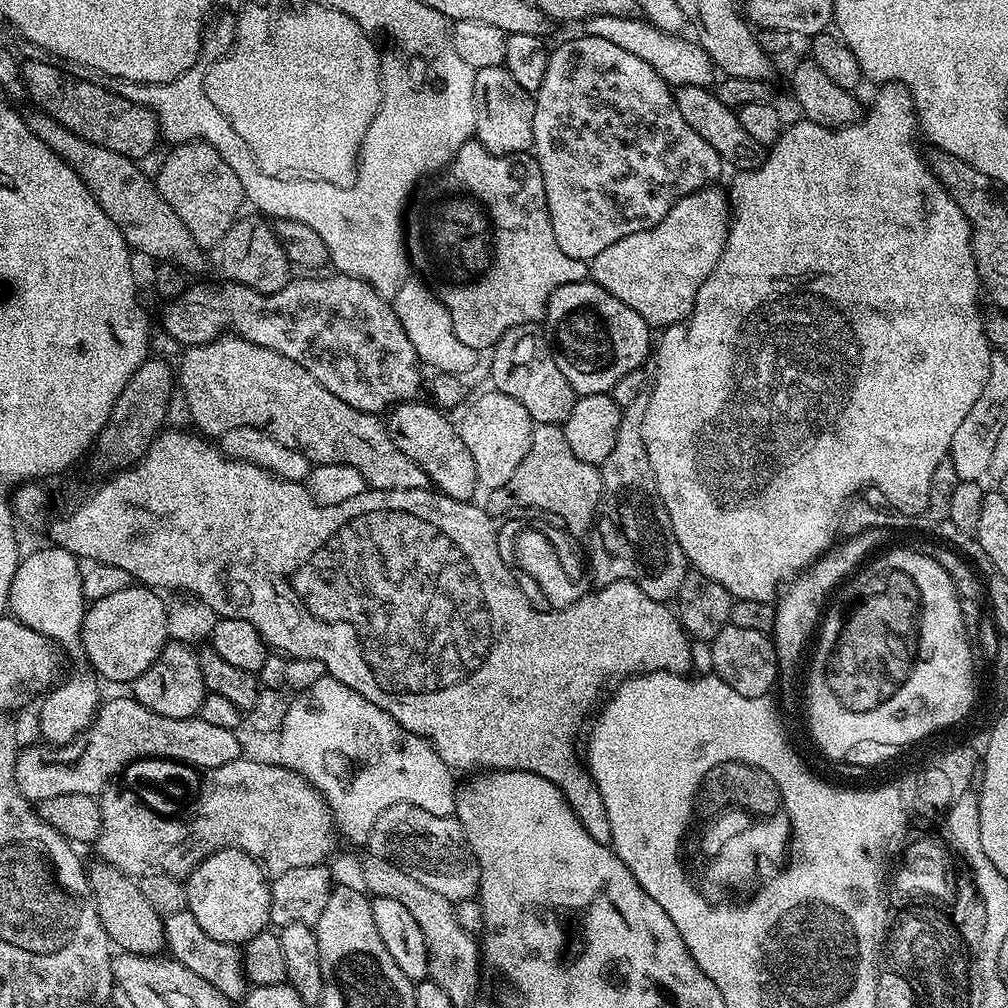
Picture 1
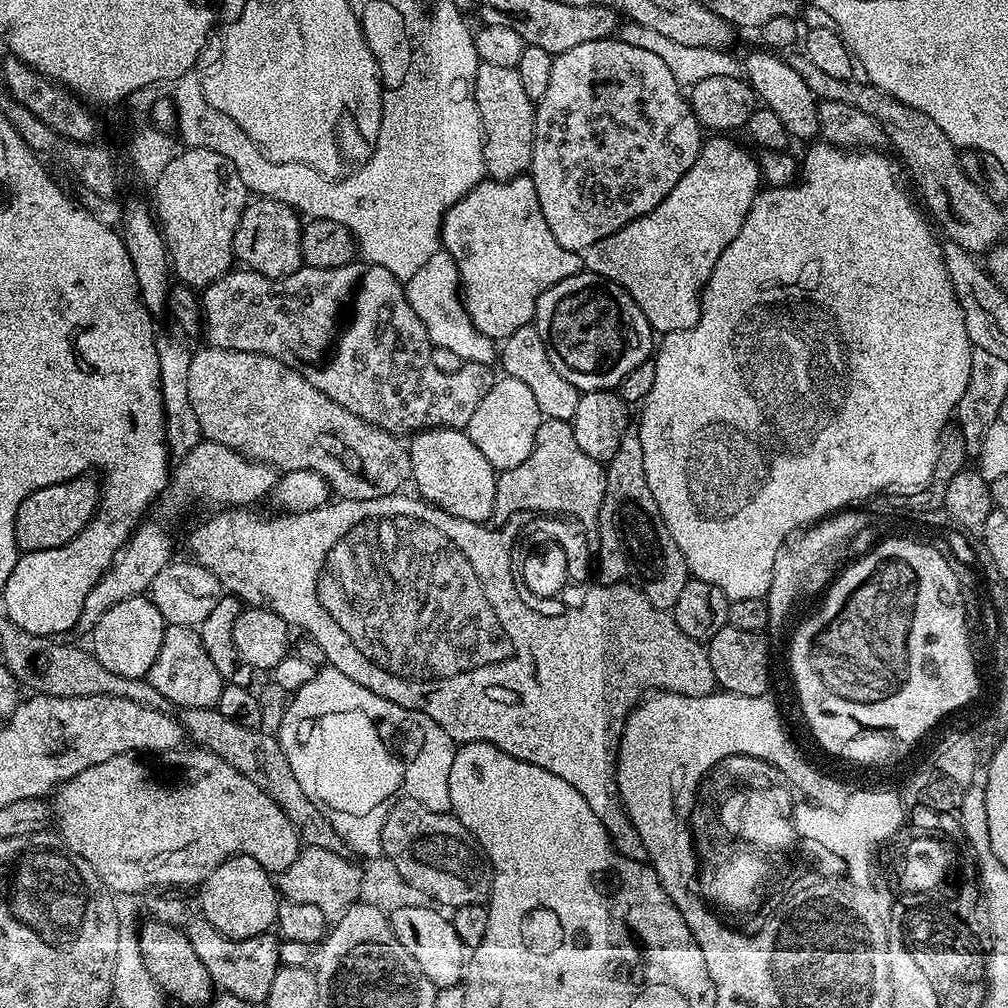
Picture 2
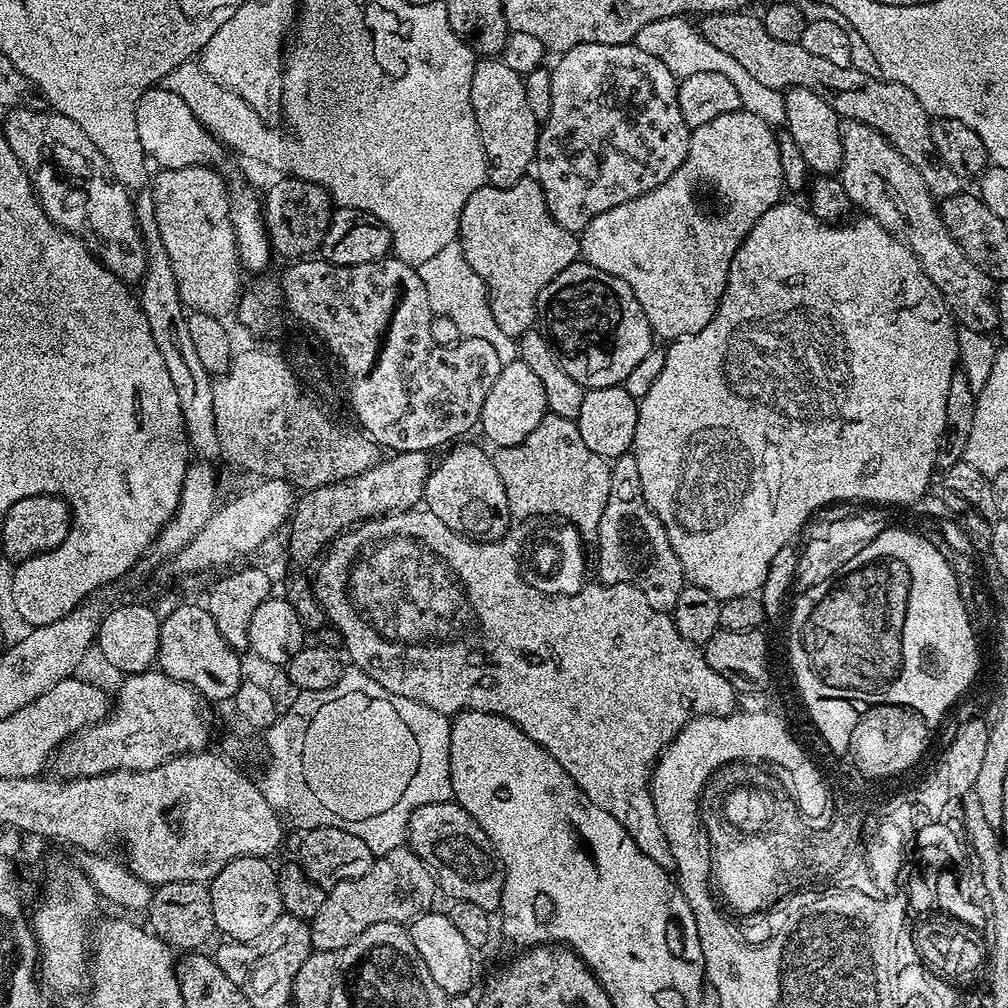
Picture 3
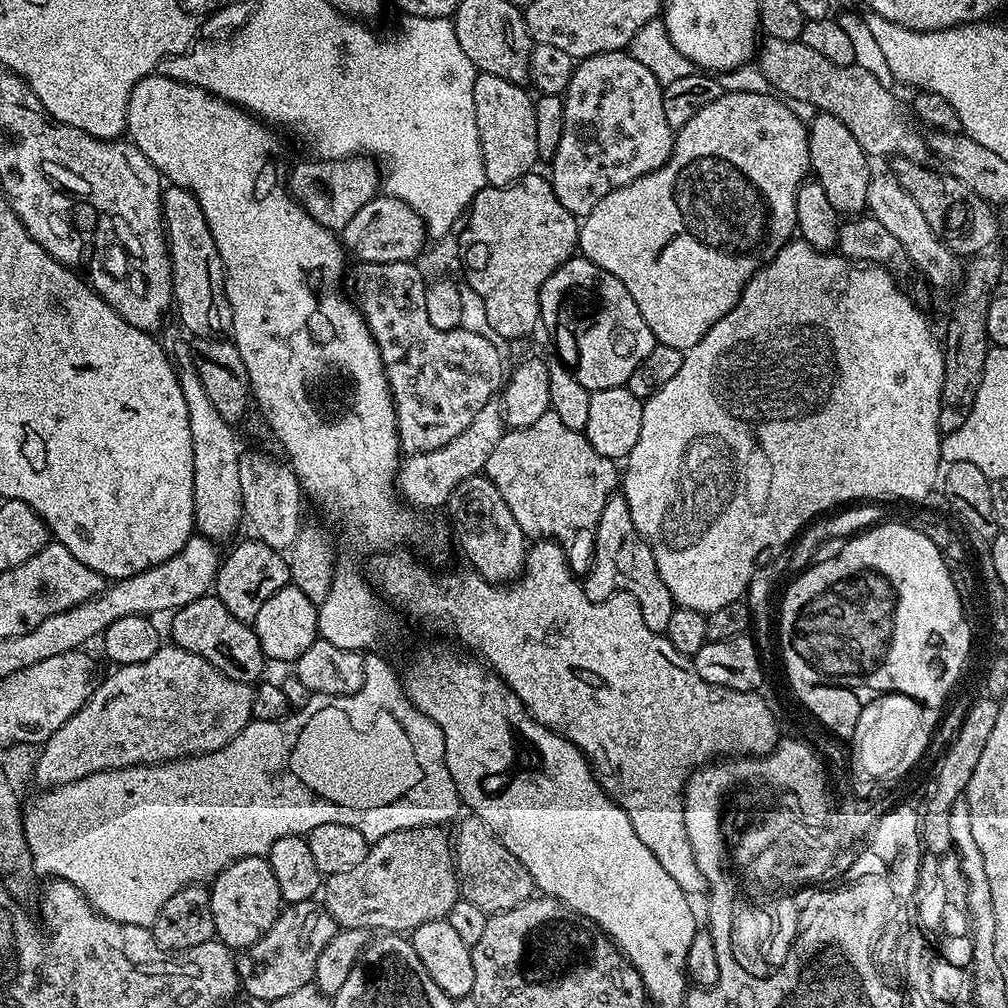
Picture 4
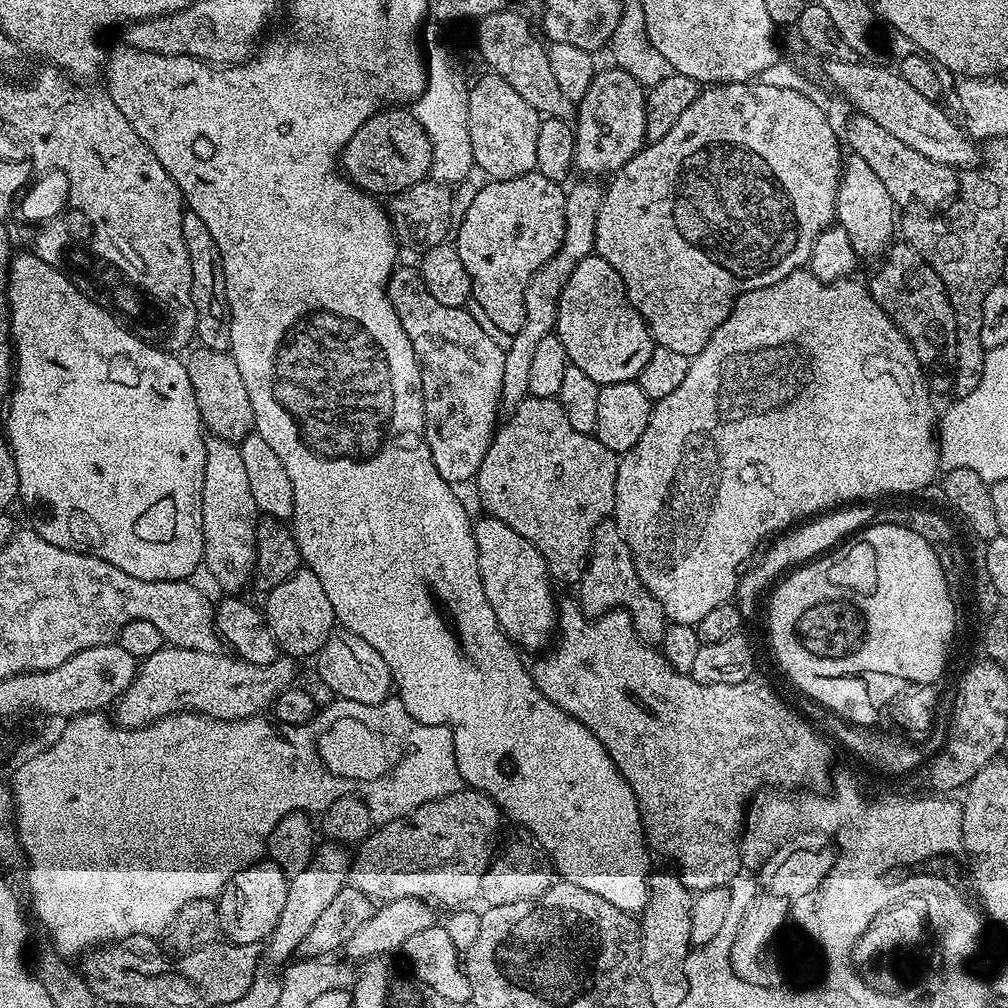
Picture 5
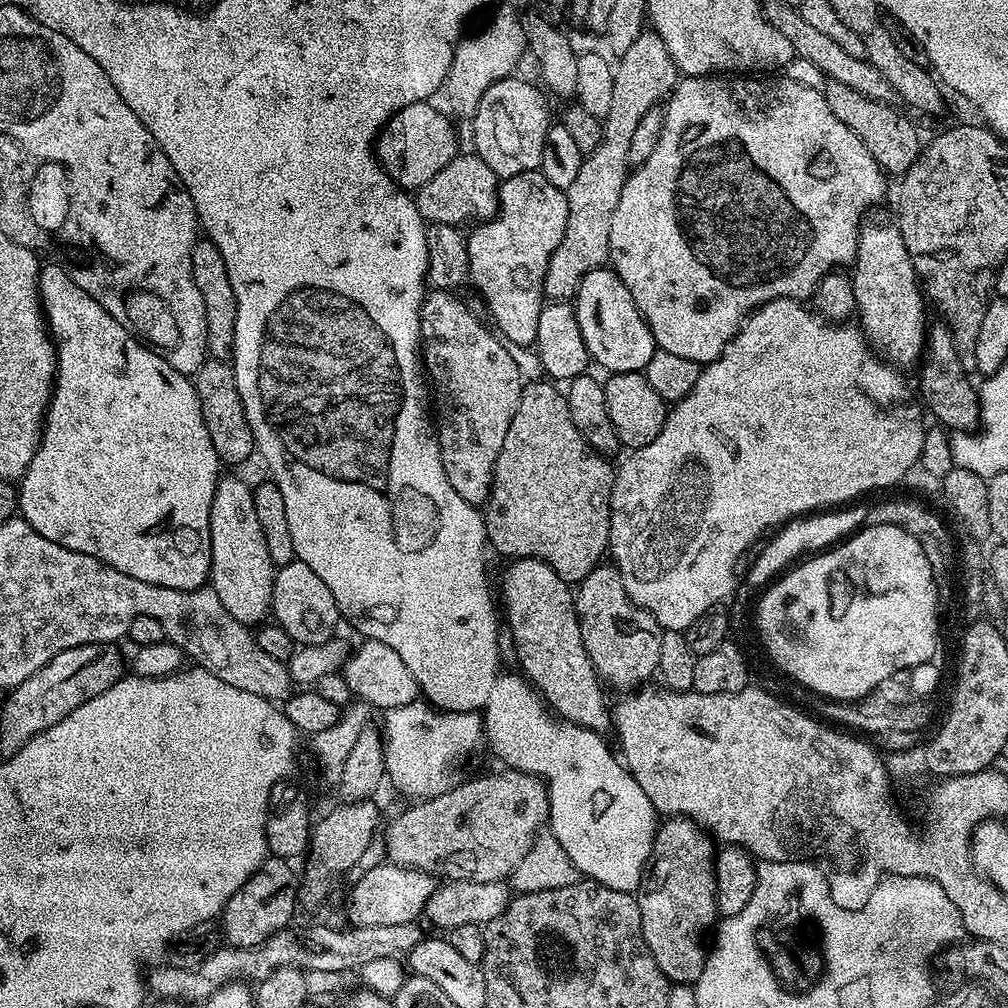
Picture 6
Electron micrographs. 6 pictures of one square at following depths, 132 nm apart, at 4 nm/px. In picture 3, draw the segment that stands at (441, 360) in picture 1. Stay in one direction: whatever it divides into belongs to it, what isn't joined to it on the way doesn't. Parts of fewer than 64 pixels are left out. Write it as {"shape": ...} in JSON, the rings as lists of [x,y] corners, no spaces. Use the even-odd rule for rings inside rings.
{"shape":[[[459,242],[438,250],[438,254],[433,254],[429,260],[418,265],[418,271],[422,278],[422,286],[426,286],[428,307],[435,315],[450,318],[458,326],[461,337],[482,338],[482,342],[490,342],[490,346],[494,346],[494,351],[498,354],[501,365],[509,364],[511,360],[517,359],[517,337],[502,334],[498,322],[494,322],[486,286],[482,278],[474,274],[474,266],[466,262]]]}

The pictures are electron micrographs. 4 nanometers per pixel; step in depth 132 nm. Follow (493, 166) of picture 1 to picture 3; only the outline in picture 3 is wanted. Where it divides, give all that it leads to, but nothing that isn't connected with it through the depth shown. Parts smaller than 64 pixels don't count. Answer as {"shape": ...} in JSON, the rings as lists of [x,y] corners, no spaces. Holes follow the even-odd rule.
{"shape":[[[535,178],[519,180],[509,188],[485,186],[470,194],[470,202],[466,202],[460,215],[458,242],[462,246],[466,262],[474,266],[474,274],[478,274],[478,278],[482,278],[486,286],[494,322],[498,322],[502,334],[510,334],[517,338],[527,328],[537,323],[538,294],[542,294],[544,287],[554,278],[558,278],[558,274],[562,274],[566,266],[575,264],[581,259],[577,233],[566,230],[566,226],[560,226],[553,218],[542,186]]]}

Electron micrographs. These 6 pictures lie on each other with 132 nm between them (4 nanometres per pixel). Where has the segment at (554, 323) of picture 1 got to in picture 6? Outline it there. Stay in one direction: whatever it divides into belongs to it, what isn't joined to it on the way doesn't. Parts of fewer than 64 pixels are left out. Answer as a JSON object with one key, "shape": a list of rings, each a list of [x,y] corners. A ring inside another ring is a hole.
{"shape":[[[611,267],[595,268],[582,278],[574,297],[574,307],[578,330],[582,330],[582,342],[586,342],[593,365],[601,364],[608,374],[643,372],[657,350],[656,340],[634,298],[630,298],[630,290],[626,290],[622,278],[618,278]]]}

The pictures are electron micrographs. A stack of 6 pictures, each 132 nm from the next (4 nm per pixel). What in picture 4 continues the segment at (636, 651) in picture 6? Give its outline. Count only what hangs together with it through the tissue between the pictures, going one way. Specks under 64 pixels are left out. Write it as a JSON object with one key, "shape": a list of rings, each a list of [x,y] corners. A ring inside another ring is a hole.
{"shape":[[[613,494],[602,509],[602,518],[596,527],[596,553],[582,583],[586,598],[593,601],[610,598],[615,592],[628,592],[638,602],[646,626],[661,634],[667,633],[670,614],[678,607],[658,574],[652,547],[638,534],[630,518],[630,506],[622,494]]]}

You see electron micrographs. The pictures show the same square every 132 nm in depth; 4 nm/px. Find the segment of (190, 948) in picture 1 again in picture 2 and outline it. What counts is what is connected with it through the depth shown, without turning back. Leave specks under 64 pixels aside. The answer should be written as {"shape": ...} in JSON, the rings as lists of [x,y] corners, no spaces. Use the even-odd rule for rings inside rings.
{"shape":[[[203,918],[192,919],[187,924],[186,931],[190,946],[194,946],[198,959],[202,961],[202,966],[206,966],[213,985],[221,993],[234,998],[242,998],[253,1006],[263,1005],[268,998],[270,982],[274,982],[282,966],[280,962],[281,941],[275,935],[272,937],[272,934],[265,934],[245,940],[232,940],[221,934],[214,926],[210,926],[210,922]]]}

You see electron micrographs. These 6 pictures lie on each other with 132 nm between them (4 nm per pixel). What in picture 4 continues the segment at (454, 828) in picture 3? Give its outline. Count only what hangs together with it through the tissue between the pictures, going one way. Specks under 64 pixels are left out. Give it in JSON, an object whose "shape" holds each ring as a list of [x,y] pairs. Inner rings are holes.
{"shape":[[[465,815],[455,828],[454,859],[463,899],[474,902],[474,906],[489,914],[514,910],[514,906],[533,899],[534,885],[526,866],[522,866],[522,862],[518,862],[502,842],[498,842],[495,834],[477,816]]]}

